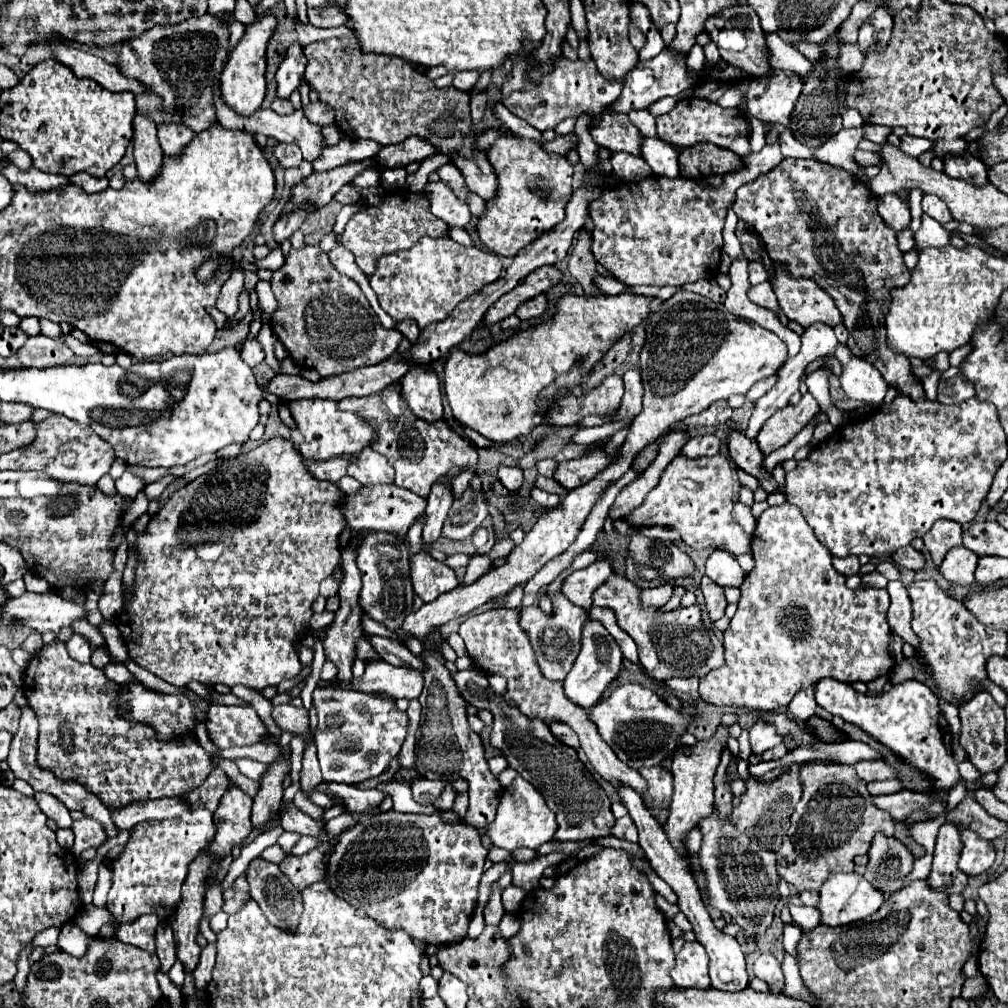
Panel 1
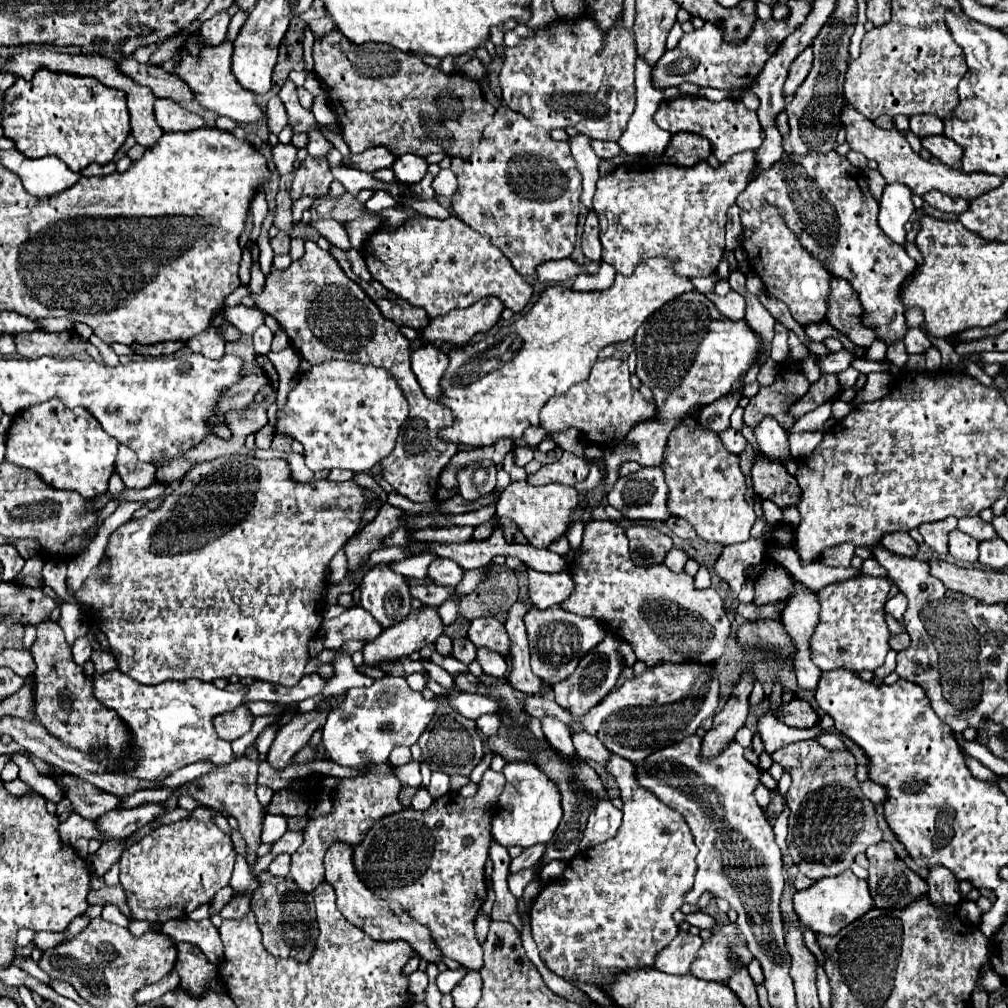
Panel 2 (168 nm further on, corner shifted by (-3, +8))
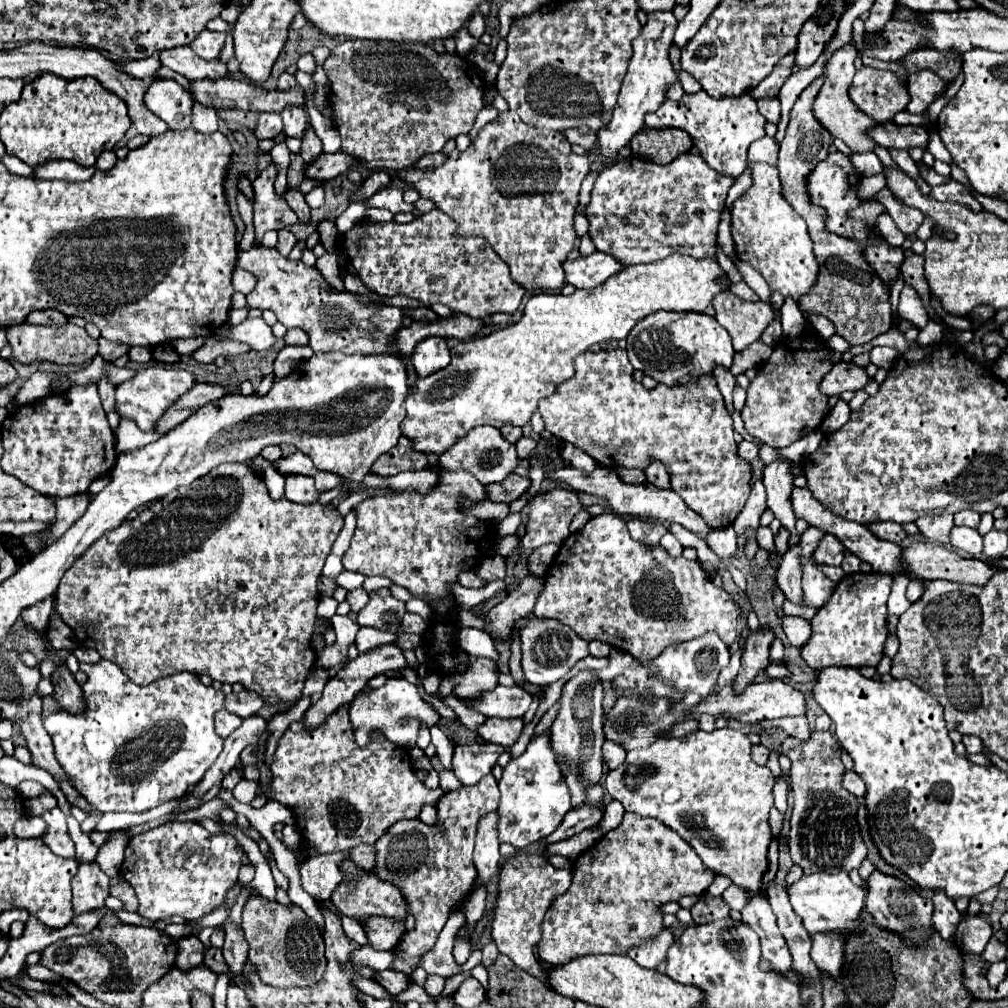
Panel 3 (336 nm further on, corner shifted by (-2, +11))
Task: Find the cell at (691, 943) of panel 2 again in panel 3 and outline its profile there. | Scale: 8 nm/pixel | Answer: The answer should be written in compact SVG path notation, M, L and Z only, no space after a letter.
M662 931L652 941L644 941L632 947L626 955L644 969L656 969L656 965L666 959L666 951L672 943L674 943L674 935L670 931Z

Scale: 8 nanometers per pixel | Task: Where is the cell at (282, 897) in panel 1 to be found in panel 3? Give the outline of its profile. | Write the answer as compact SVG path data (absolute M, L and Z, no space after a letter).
M250 897L242 915L242 929L250 945L250 961L266 985L308 987L324 975L326 957L322 935L318 925L300 907L284 907L264 897Z

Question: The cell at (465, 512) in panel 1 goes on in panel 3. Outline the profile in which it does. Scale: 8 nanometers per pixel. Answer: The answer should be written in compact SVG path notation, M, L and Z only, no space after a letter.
M476 427L476 429L472 429L472 433L468 433L468 437L456 441L456 445L452 445L450 449L446 449L440 455L440 465L442 465L442 469L448 469L448 471L464 469L464 471L476 475L484 485L488 485L488 483L504 481L518 467L518 455L516 455L516 447L502 437L500 429Z

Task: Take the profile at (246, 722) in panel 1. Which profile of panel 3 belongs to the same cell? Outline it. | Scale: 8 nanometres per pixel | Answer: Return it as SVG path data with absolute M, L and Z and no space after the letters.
M220 709L220 711L216 713L216 717L214 717L216 733L218 733L222 739L226 739L240 723L242 723L242 719L240 719L238 715L234 715L234 713L228 713L226 709Z

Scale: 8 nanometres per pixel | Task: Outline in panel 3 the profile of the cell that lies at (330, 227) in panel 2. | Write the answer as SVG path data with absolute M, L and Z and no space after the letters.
M270 165L262 173L258 173L258 177L252 181L254 229L256 229L258 241L270 229L280 231L292 223L296 223L296 213L288 207L288 203L282 197L276 197L274 179L276 179L276 167Z

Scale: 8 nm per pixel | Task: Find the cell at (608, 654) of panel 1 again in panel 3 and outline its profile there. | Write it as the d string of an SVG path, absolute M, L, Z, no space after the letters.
M580 671L574 679L570 679L558 703L562 705L554 725L552 725L552 749L558 755L556 763L564 773L564 781L570 789L572 807L580 807L588 803L588 787L598 785L602 779L602 743L606 741L602 725L604 725L604 711L602 711L602 683L594 679L594 671Z

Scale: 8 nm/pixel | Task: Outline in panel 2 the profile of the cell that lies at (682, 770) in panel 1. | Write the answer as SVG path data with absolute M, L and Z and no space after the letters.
M743 674L739 684L733 688L731 698L725 702L720 713L714 717L713 727L703 737L702 757L716 757L732 740L747 718L747 698L753 690L753 674Z

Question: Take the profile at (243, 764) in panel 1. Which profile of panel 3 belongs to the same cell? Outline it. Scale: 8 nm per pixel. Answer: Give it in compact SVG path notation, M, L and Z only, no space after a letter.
M98 661L98 663L80 663L80 669L88 675L88 681L82 685L82 693L84 693L84 713L82 715L70 715L68 711L60 709L56 713L52 713L50 717L44 719L44 725L46 725L46 731L50 733L52 737L52 743L54 743L54 755L56 755L56 761L60 763L60 767L64 769L64 773L68 775L70 783L74 785L74 789L98 811L106 813L106 811L126 811L126 813L144 813L144 811L150 811L152 807L164 803L164 801L170 801L170 799L178 799L182 795L186 795L188 787L194 787L196 783L202 781L206 769L216 761L216 757L222 753L222 739L214 733L214 723L212 723L212 713L208 709L222 709L224 707L224 693L222 691L216 691L214 687L206 687L200 683L200 679L192 673L174 673L170 677L164 677L160 681L154 681L146 687L140 687L136 683L132 683L124 673L122 669L112 663L112 661Z

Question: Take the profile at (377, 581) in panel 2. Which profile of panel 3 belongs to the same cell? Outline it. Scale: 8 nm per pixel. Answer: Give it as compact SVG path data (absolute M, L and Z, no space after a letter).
M378 589L370 593L368 605L362 611L358 611L356 623L360 627L374 627L380 631L400 633L404 613L404 601L394 599L388 589Z

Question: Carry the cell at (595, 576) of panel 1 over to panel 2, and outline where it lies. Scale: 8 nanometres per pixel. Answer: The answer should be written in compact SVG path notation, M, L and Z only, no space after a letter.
M527 570L527 574L529 574L529 602L541 610L553 604L561 604L561 600L565 600L565 596L573 592L573 580L569 580L569 572L565 570L555 574Z

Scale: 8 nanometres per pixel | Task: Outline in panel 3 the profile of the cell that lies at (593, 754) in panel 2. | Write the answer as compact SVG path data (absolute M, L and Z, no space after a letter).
M604 741L602 755L604 755L604 761L606 761L608 769L620 767L624 763L624 759L626 759L626 751L618 743L614 743L614 741Z

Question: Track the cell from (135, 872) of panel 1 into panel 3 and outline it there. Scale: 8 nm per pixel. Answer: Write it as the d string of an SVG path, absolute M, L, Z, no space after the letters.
M172 821L172 823L160 825L160 827L156 827L156 829L150 829L150 831L146 831L146 833L140 833L140 835L136 835L136 837L130 839L130 843L128 843L128 847L126 847L124 863L122 863L122 867L120 867L120 877L124 877L124 879L132 885L132 889L136 891L136 897L138 897L138 901L140 901L138 913L140 913L142 917L146 917L146 919L150 919L150 921L160 921L160 919L168 919L168 917L172 917L172 915L180 915L180 917L184 917L186 921L196 921L196 919L200 919L202 915L206 915L206 913L214 911L216 907L224 905L226 893L228 893L228 891L236 885L236 881L238 881L238 873L240 873L240 865L242 865L242 855L244 855L244 849L242 849L242 853L240 853L240 843L236 841L234 835L226 835L226 833L212 835L212 833L208 833L206 829L202 829L198 823L192 823L192 821Z

